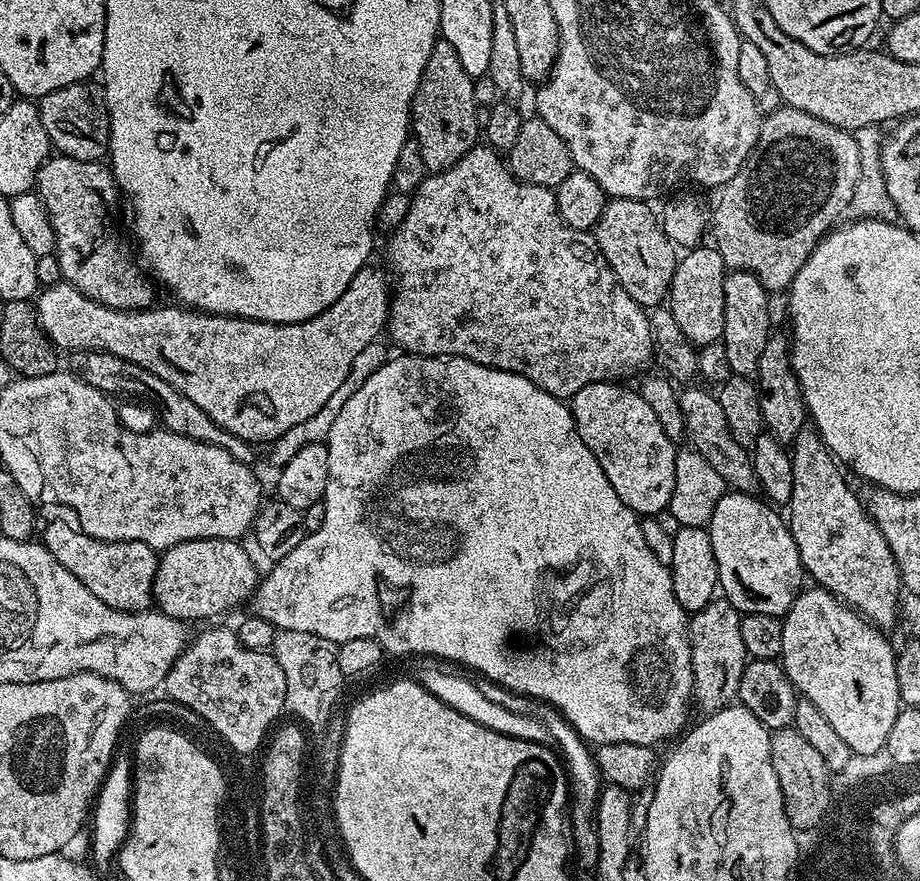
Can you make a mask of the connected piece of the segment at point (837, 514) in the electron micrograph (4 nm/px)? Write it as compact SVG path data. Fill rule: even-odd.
M806 426L800 431L798 438L790 445L790 455L793 469L796 471L794 471L794 494L790 494L790 502L786 505L786 523L798 546L800 562L804 566L805 573L811 579L813 576L816 579L813 581L819 587L833 592L849 608L855 608L877 628L888 630L888 627L895 622L896 611L900 608L902 585L896 559L886 538L882 538L882 530L878 530L862 500L860 504L859 498L852 493L851 486L844 481L844 476L840 473L841 465L815 427ZM800 468L828 468L828 472L802 472Z

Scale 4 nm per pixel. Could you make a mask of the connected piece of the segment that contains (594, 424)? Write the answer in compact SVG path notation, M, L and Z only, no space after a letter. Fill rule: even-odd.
M613 381L587 384L578 394L571 397L572 417L575 418L579 436L586 442L587 448L599 458L603 473L606 474L606 478L609 479L622 502L639 516L656 516L660 511L663 513L670 505L678 448L675 441L672 441L662 430L662 424L654 413L653 407L647 405L637 389L630 390L624 386L626 385Z

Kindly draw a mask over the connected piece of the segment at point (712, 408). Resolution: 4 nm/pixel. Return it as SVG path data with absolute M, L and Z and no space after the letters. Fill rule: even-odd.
M688 386L681 391L680 409L683 412L685 437L691 447L701 454L711 468L726 482L731 491L755 493L759 484L753 472L753 462L749 449L734 441L730 426L726 423L726 414L722 411L721 402L715 393L708 393L700 388Z

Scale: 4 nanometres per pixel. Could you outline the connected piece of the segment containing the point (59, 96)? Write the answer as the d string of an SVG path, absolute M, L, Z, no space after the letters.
M85 82L62 86L50 94L39 97L38 107L42 126L50 138L53 149L61 156L78 158L82 162L100 162L108 154L108 107L99 83Z

